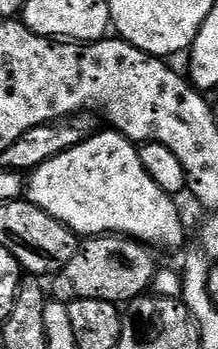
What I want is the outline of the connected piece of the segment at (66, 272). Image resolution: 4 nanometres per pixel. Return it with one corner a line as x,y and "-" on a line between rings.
104,233
102,237
90,237
82,240
75,259
71,259
71,263
67,263
67,267
63,267
57,273
52,274
52,296
56,300
66,303
79,299
103,299
104,301
116,301
118,303
134,301
136,297
142,296
152,286
153,277
157,274
159,262
157,262
157,257
152,251
154,250
142,240
137,240
134,237
123,237
120,233

